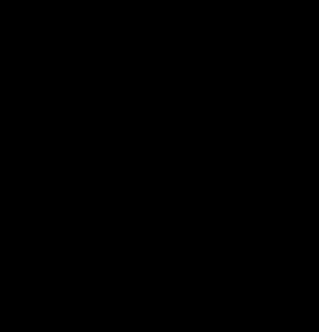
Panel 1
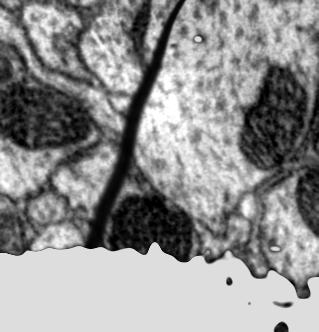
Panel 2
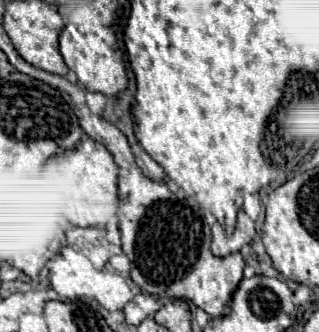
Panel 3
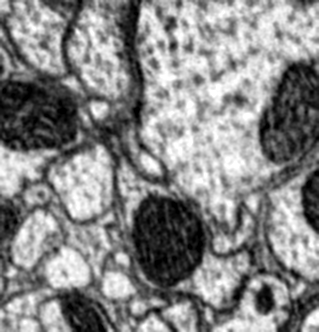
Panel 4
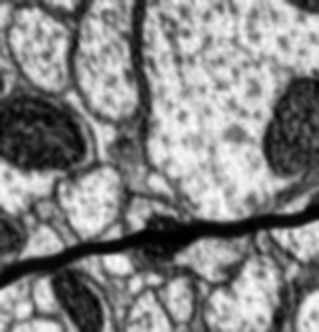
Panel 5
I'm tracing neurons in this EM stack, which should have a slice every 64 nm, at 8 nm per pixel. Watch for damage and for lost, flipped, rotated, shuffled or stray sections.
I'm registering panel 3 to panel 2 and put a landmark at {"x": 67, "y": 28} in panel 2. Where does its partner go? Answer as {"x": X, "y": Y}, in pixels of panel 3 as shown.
{"x": 46, "y": 25}

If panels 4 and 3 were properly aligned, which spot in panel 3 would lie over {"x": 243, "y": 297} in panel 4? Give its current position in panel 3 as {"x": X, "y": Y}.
{"x": 239, "y": 298}

